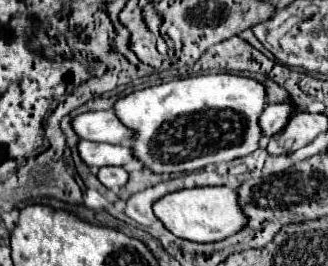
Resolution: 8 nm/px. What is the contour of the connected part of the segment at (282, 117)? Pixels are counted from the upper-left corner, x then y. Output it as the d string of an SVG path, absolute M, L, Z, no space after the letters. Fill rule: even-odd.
M272 103L272 105L268 105L268 109L264 109L264 113L260 117L262 133L266 137L280 133L280 129L284 129L284 125L288 123L288 117L292 117L294 111L296 111L296 107L292 103Z

